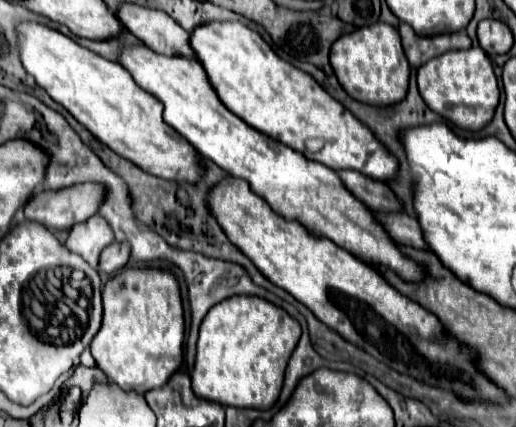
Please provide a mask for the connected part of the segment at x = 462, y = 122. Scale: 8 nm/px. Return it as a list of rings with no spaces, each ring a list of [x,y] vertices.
[[[469,48],[469,50],[453,50],[453,52],[445,52],[433,60],[429,60],[427,64],[423,64],[417,70],[417,84],[419,84],[419,92],[425,100],[425,104],[439,116],[447,118],[449,122],[453,122],[457,128],[461,130],[471,130],[477,132],[483,126],[487,126],[493,120],[493,110],[499,104],[499,84],[493,72],[493,66],[487,58],[487,54],[481,48]]]

